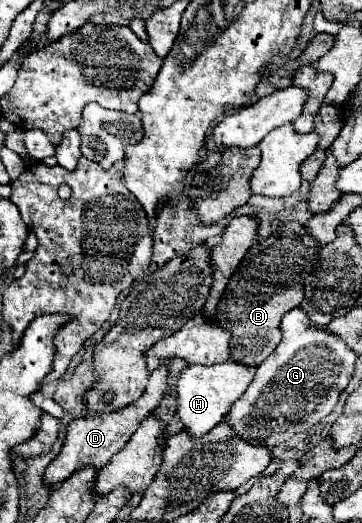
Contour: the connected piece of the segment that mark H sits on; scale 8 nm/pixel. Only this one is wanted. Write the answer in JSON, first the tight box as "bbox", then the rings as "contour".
{"bbox":[177,361,253,437],"contour":[[[227,361],[223,365],[189,365],[177,381],[177,417],[183,423],[183,429],[189,437],[203,437],[209,429],[213,429],[225,417],[225,411],[237,401],[253,379],[253,369],[243,367],[235,361]]]}

